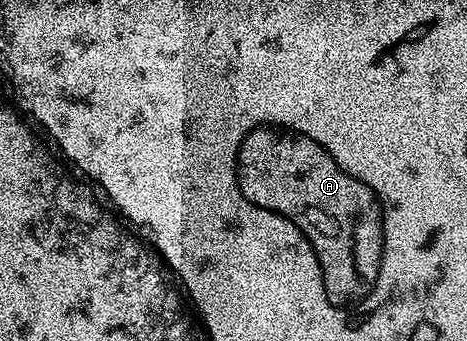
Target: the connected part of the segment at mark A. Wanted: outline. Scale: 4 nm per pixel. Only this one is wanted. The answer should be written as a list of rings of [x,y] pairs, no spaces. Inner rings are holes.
[[[277,126],[252,128],[239,146],[237,166],[238,169],[243,170],[244,175],[246,172],[249,176],[273,176],[281,168],[281,180],[270,182],[269,193],[266,194],[264,203],[278,216],[288,218],[309,239],[310,246],[313,247],[319,258],[327,298],[333,307],[333,320],[353,320],[353,316],[361,316],[361,312],[365,312],[365,304],[369,304],[369,296],[373,296],[373,292],[377,292],[377,284],[381,284],[381,272],[385,272],[385,252],[389,252],[389,224],[385,224],[385,200],[381,200],[381,192],[377,192],[377,188],[373,188],[373,184],[369,184],[369,180],[361,180],[361,176],[357,176],[357,168],[345,168],[345,164],[341,164],[341,160],[337,160],[337,152],[329,152],[329,149],[319,146],[319,142],[307,138],[301,132],[282,130]]]

